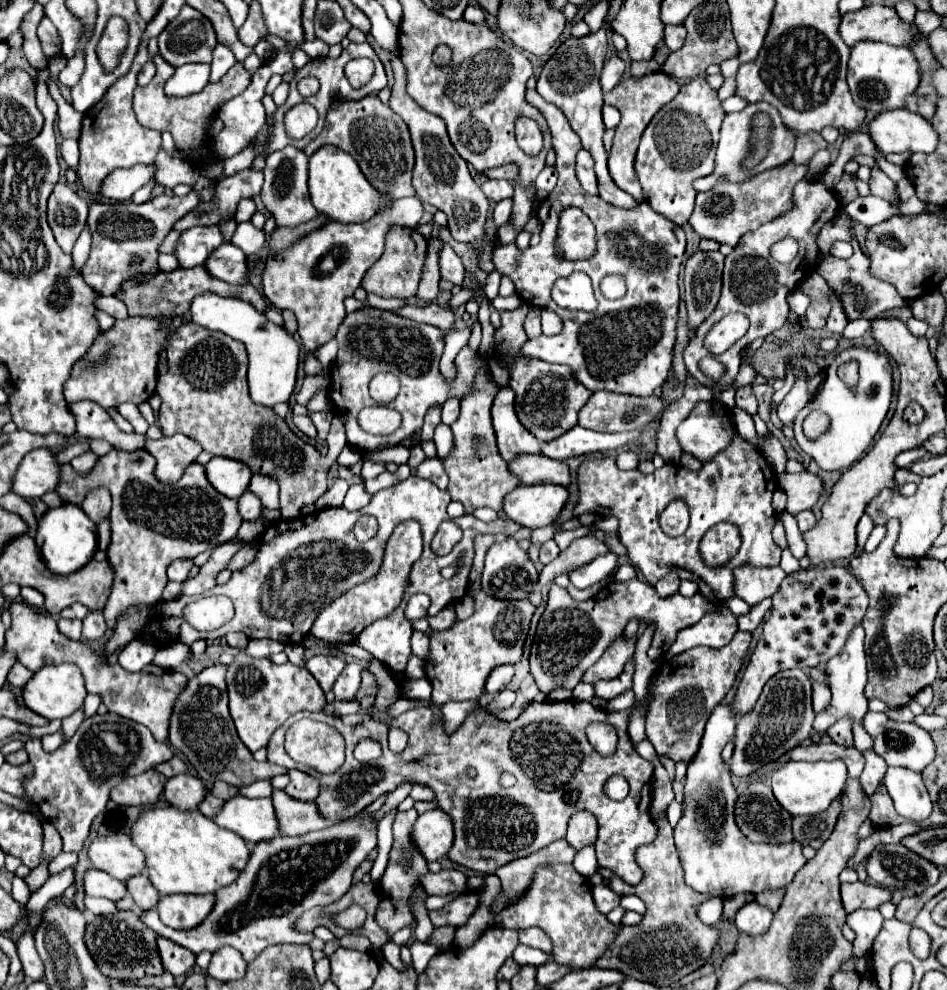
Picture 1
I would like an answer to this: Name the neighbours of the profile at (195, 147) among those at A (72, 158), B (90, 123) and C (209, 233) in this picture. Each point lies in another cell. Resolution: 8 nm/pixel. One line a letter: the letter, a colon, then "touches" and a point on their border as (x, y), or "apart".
A: apart
B: touches (136, 116)
C: apart

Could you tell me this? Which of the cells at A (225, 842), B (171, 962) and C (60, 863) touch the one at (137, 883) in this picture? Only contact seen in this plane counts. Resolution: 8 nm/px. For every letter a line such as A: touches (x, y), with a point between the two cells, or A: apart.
A: touches (152, 883)
B: apart
C: apart

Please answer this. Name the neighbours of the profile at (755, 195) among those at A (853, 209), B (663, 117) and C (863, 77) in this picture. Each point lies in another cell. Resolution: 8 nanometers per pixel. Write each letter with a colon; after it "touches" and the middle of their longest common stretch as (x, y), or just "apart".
A: apart
B: touches (694, 207)
C: apart

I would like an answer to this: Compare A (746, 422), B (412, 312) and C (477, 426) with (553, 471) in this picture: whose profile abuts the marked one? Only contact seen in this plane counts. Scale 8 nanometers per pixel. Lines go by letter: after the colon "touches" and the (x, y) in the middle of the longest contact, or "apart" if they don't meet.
A: apart
B: apart
C: touches (513, 473)

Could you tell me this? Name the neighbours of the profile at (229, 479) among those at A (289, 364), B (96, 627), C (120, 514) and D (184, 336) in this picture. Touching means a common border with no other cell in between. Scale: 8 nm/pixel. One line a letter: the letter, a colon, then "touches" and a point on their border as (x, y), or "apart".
A: apart
B: apart
C: touches (215, 487)
D: touches (235, 459)

